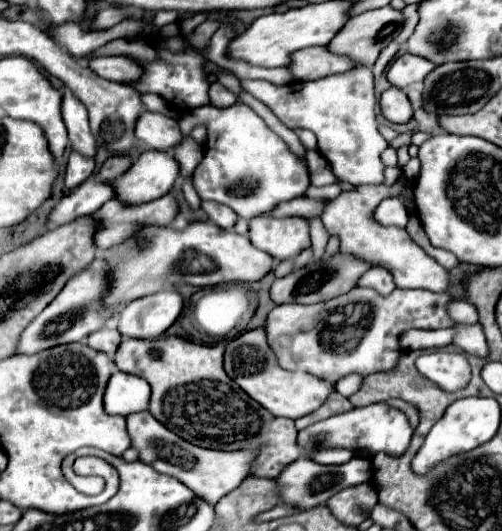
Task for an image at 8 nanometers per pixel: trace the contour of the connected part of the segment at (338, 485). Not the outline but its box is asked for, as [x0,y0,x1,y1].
[276,457,372,509]

